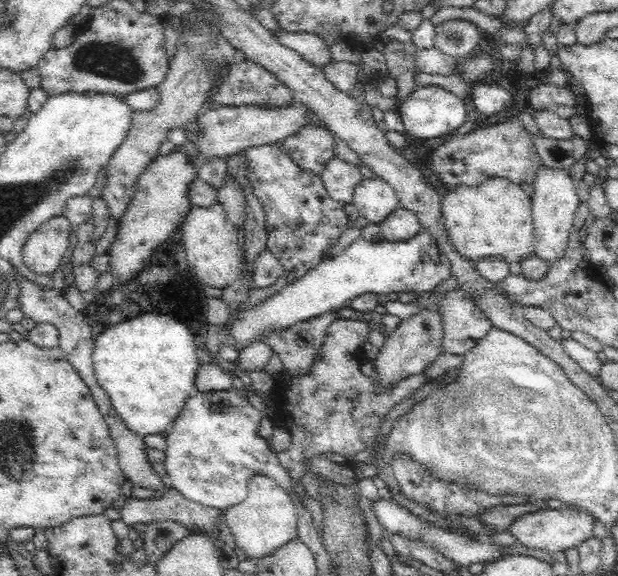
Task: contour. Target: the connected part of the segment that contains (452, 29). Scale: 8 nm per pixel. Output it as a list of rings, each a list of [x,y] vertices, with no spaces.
[[[450,19],[435,26],[434,47],[443,54],[465,58],[477,50],[483,32],[478,25],[462,19]]]

